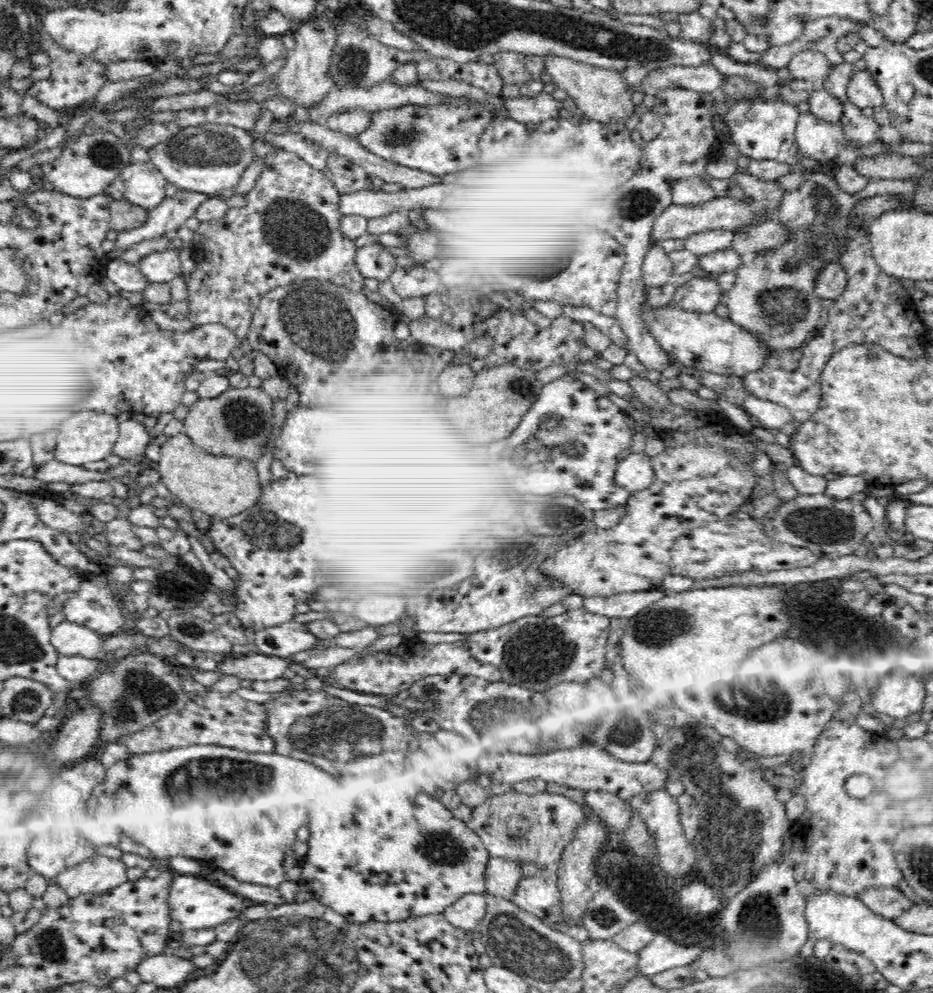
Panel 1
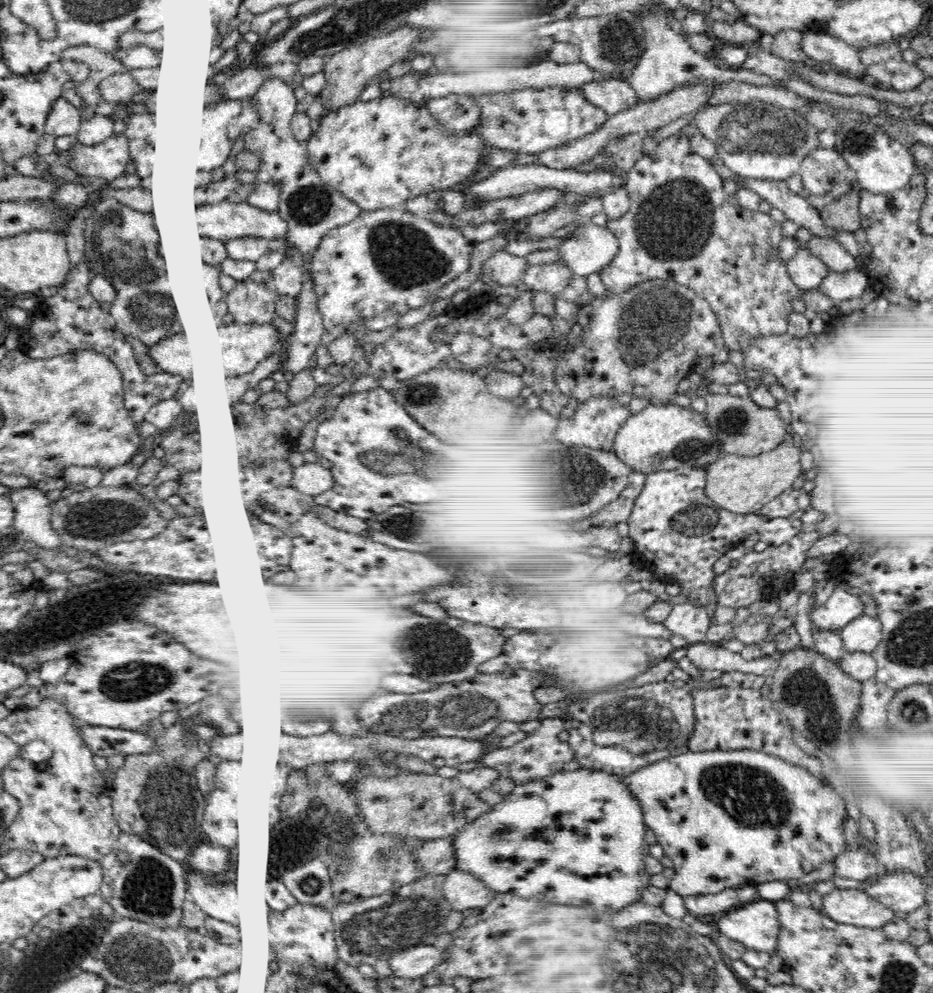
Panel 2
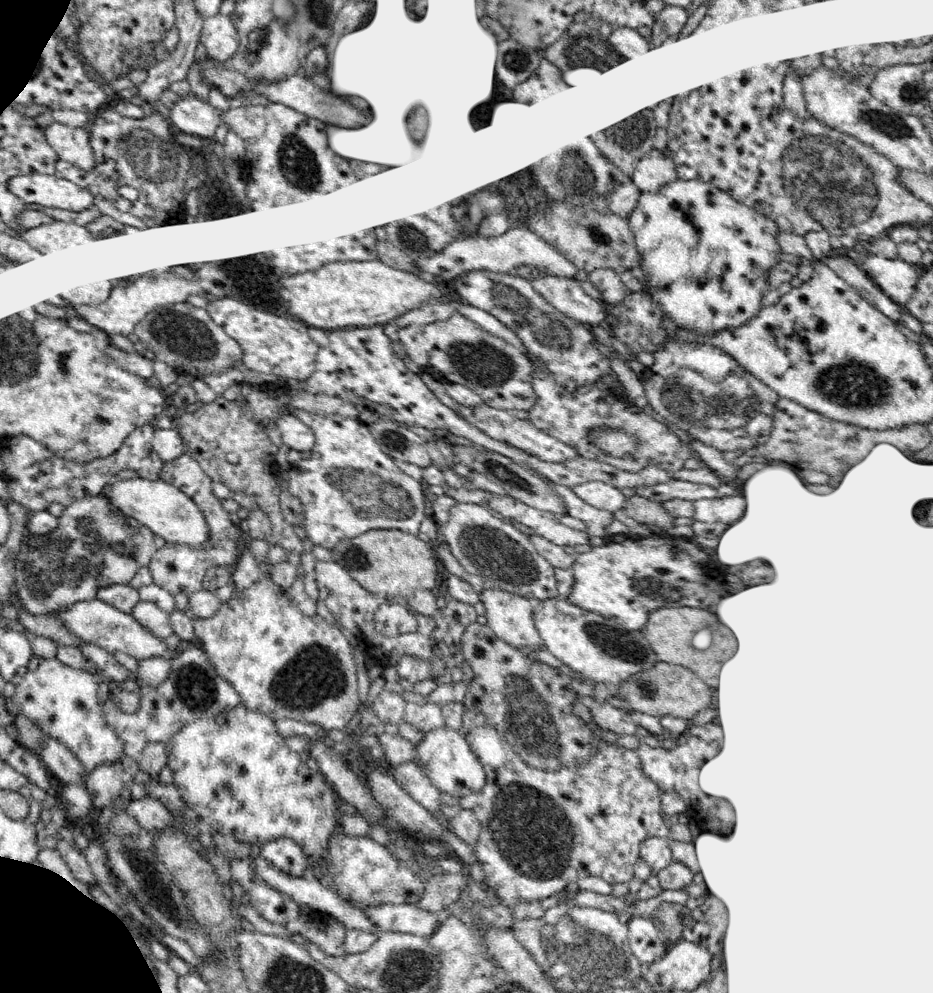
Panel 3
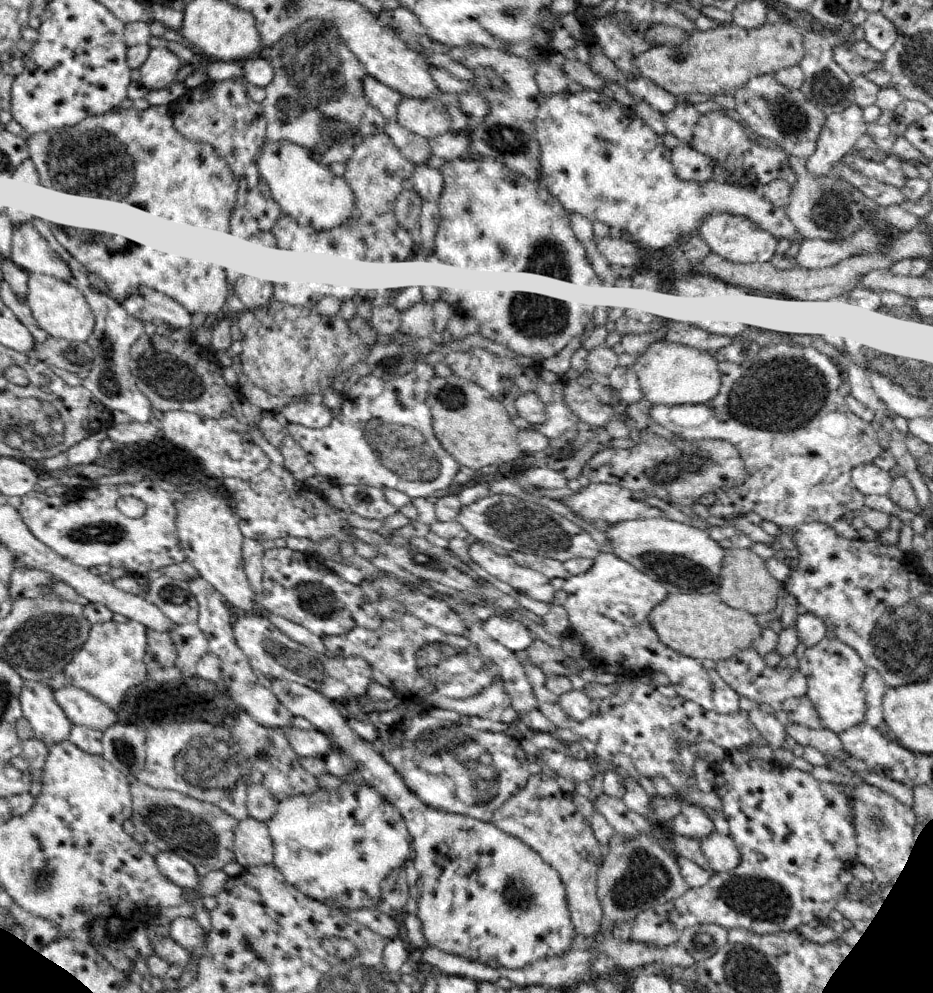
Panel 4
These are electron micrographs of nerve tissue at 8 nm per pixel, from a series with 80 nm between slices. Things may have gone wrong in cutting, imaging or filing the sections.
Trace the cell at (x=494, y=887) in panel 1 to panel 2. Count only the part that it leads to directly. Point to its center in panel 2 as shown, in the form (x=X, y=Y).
(x=435, y=857)

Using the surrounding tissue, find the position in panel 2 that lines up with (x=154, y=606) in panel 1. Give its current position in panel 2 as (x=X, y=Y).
(x=788, y=598)

